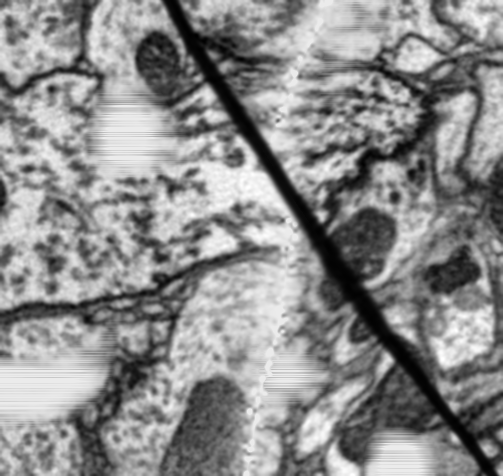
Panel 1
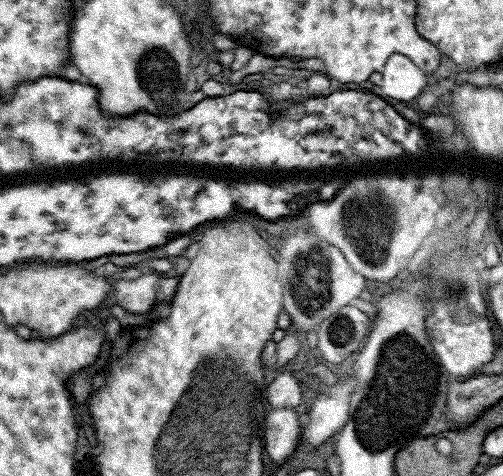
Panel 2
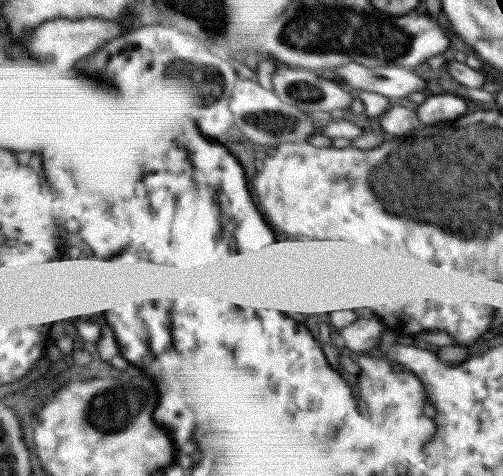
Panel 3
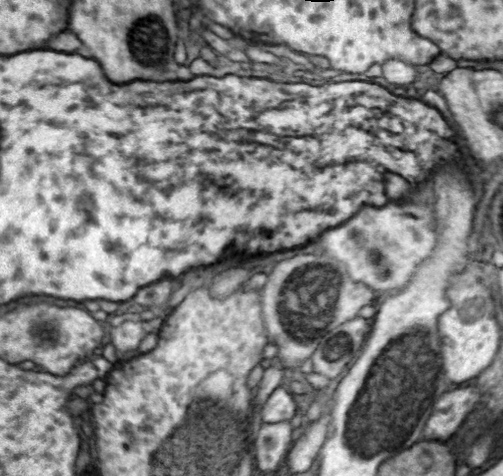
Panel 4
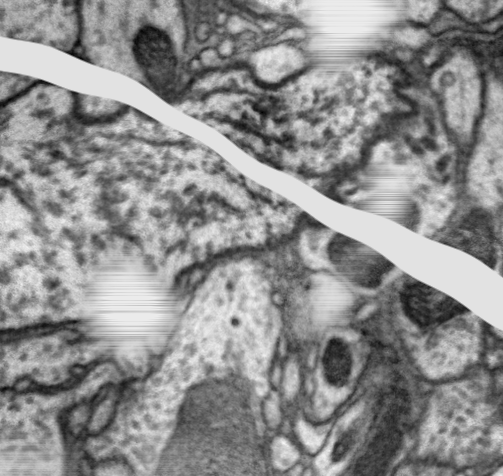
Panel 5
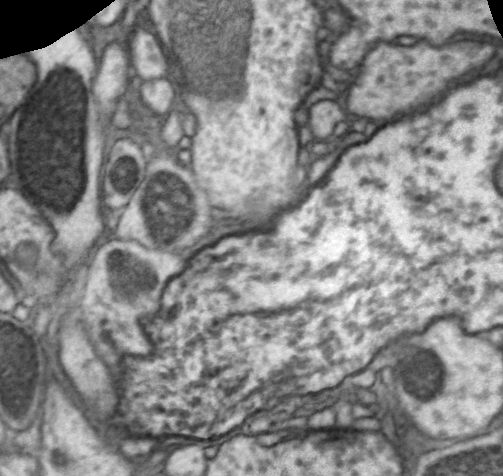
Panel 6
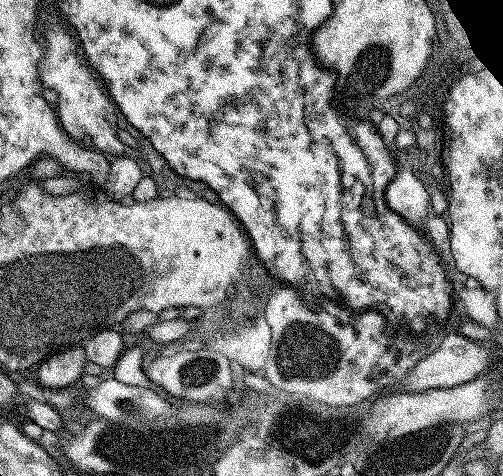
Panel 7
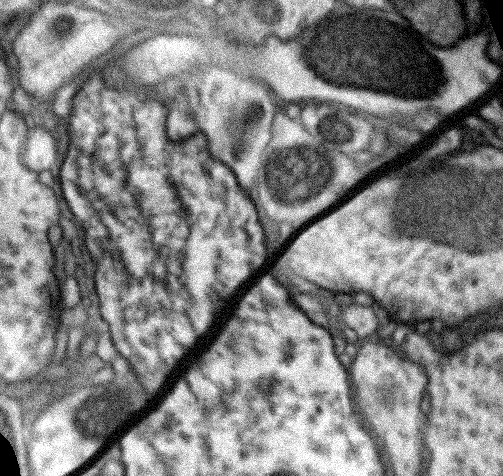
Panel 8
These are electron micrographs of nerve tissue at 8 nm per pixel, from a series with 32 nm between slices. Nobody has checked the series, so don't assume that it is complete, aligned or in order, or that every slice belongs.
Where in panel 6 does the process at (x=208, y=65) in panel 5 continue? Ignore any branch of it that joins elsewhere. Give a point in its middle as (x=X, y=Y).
(x=364, y=378)

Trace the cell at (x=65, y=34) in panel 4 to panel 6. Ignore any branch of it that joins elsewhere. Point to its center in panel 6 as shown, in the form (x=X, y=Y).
(x=497, y=335)

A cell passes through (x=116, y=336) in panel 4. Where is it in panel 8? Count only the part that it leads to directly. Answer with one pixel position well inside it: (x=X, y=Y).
(x=364, y=319)

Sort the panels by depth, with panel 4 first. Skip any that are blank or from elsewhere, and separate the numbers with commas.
4, 8, 6, 2, 1, 3, 7, 5

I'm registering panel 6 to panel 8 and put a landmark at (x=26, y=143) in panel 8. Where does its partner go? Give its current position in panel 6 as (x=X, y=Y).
(x=181, y=475)

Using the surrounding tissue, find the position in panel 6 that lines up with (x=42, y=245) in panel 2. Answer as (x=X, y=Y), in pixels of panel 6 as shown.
(x=426, y=124)

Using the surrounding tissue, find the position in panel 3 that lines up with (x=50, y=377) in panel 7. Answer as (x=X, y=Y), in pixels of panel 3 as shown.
(x=456, y=102)

